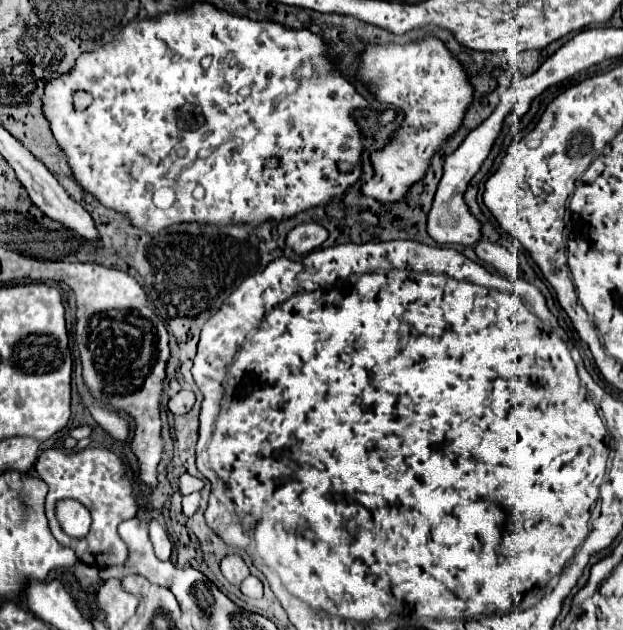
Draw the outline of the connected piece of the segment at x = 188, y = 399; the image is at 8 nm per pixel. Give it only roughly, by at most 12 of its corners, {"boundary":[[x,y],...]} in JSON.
{"boundary":[[188,389],[170,397],[168,409],[174,415],[190,411],[196,401]]}

